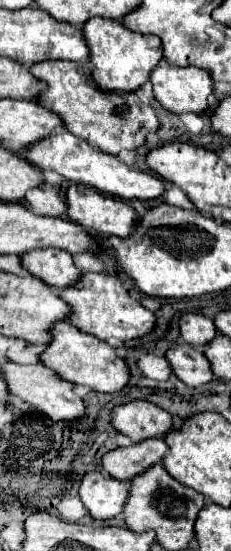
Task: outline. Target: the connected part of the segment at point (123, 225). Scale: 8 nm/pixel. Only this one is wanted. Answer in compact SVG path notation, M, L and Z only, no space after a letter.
M71 185L67 189L65 215L87 231L115 237L131 235L137 219L137 213L125 201L103 195L85 185Z

